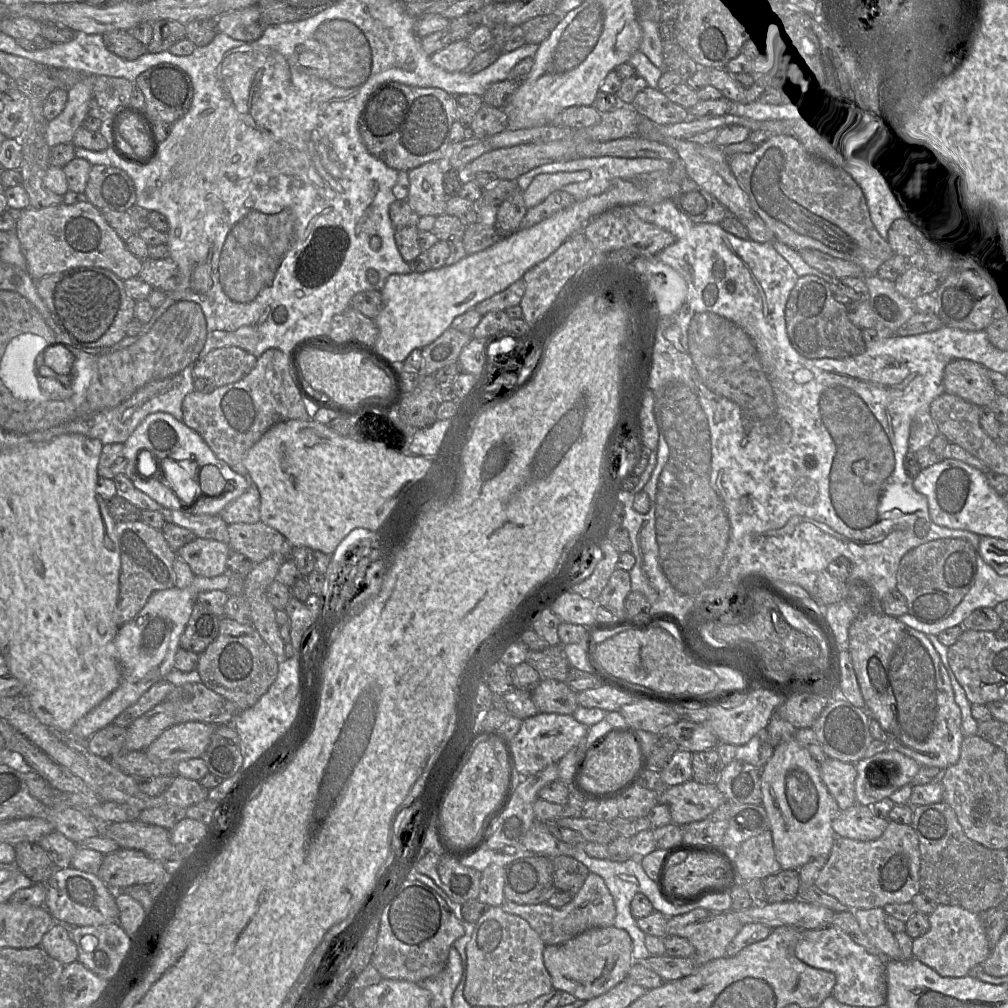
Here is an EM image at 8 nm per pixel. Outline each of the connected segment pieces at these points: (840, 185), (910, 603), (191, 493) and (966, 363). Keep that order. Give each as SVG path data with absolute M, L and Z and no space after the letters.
M782 134L770 137L765 142L757 146L752 152L732 155L728 159L731 171L733 172L741 187L747 193L753 211L759 215L759 217L775 234L776 239L781 243L784 243L796 250L817 249L834 255L838 258L849 260L859 265L864 270L865 275L876 274L879 267L893 256L894 253L888 241L880 235L872 222L868 204L862 188L853 178L849 165L840 156L818 148L817 146L802 140L796 134Z
M939 539L922 544L902 557L896 588L906 599L907 614L923 623L935 624L950 616L961 603L974 584L976 572L976 554L968 541Z
M167 458L160 460L158 469L155 465L152 469L167 479L173 492L186 506L191 506L202 495L199 487L199 467L195 462Z
M951 360L944 369L943 384L944 392L979 407L989 406L997 395L988 378L988 369L970 360Z

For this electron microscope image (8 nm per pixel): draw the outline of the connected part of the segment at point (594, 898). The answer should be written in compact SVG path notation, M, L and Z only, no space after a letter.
M592 872L588 874L573 899L562 907L555 908L548 903L520 905L505 900L501 908L526 920L545 945L562 944L590 928L612 926L616 916L613 897L603 878Z

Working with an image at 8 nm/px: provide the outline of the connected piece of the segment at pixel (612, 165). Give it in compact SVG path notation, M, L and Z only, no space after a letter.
M615 156L602 157L579 157L569 160L558 160L533 168L525 174L522 174L516 179L519 190L525 191L533 179L540 174L557 173L557 172L576 172L586 170L590 172L590 178L583 182L576 182L565 185L561 188L575 197L576 200L596 196L606 191L616 179L629 180L637 178L641 175L646 175L654 171L665 171L671 166L671 161L653 158L623 158Z

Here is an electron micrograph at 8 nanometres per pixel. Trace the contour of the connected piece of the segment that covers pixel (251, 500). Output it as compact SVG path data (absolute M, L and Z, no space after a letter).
M249 475L244 476L249 482L249 489L230 503L220 517L229 525L234 523L254 524L260 521L260 494Z

